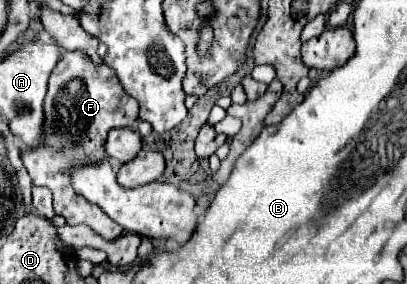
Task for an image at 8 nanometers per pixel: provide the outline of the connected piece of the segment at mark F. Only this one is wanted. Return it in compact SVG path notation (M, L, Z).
M69 51L57 63L49 79L49 91L45 97L45 145L33 151L23 151L21 159L29 171L33 185L49 187L53 193L53 207L57 215L65 217L69 225L89 225L103 239L111 241L123 233L121 225L115 225L97 205L91 205L87 199L79 197L71 189L69 167L81 159L103 159L107 133L115 127L125 127L137 121L137 101L127 97L119 85L113 69L107 65L93 65L87 53Z

